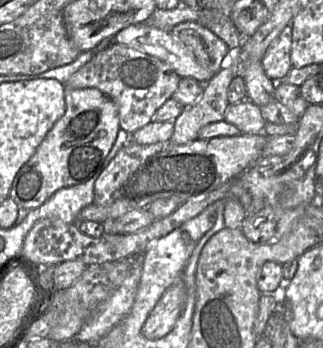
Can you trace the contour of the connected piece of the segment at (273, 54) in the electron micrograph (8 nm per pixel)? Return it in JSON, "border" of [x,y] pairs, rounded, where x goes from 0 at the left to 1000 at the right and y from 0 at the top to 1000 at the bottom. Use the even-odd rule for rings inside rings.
{"border":[[[892,69],[836,124],[808,172],[824,216],[848,236],[873,227],[907,193],[901,126],[904,72]]]}

